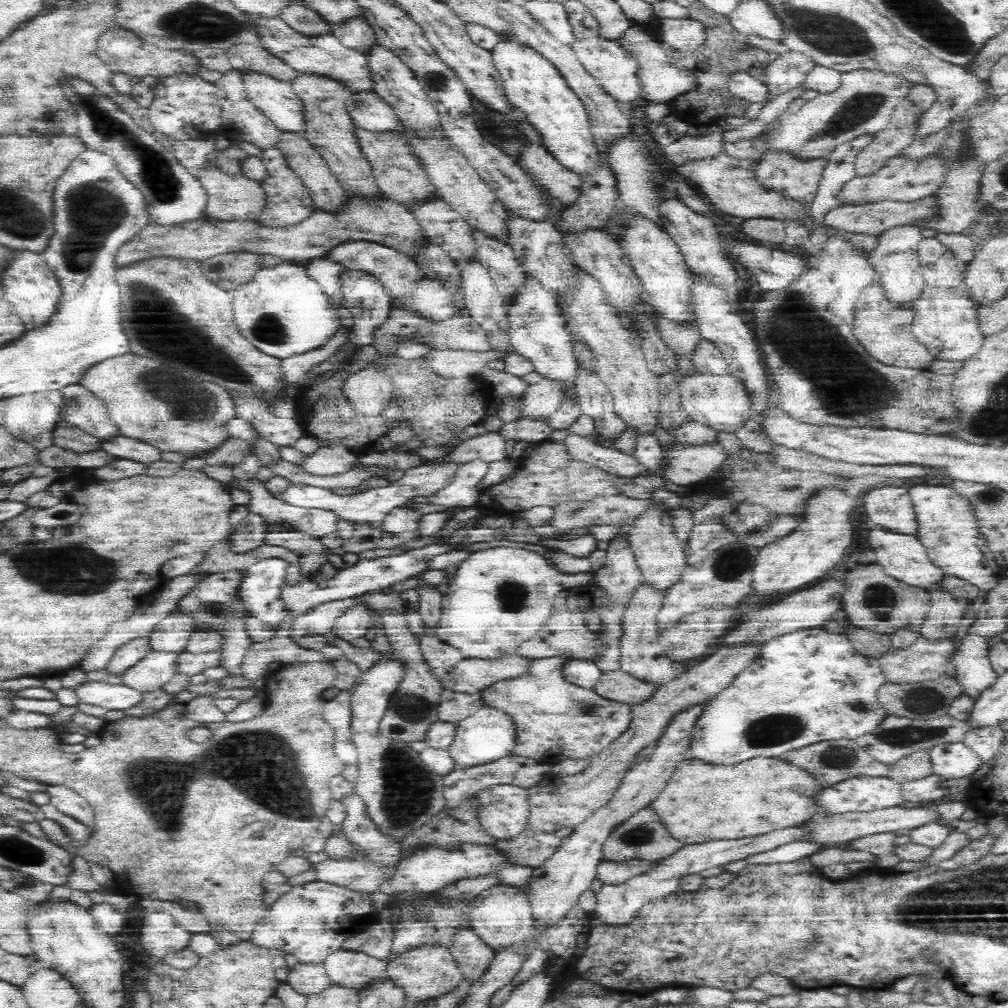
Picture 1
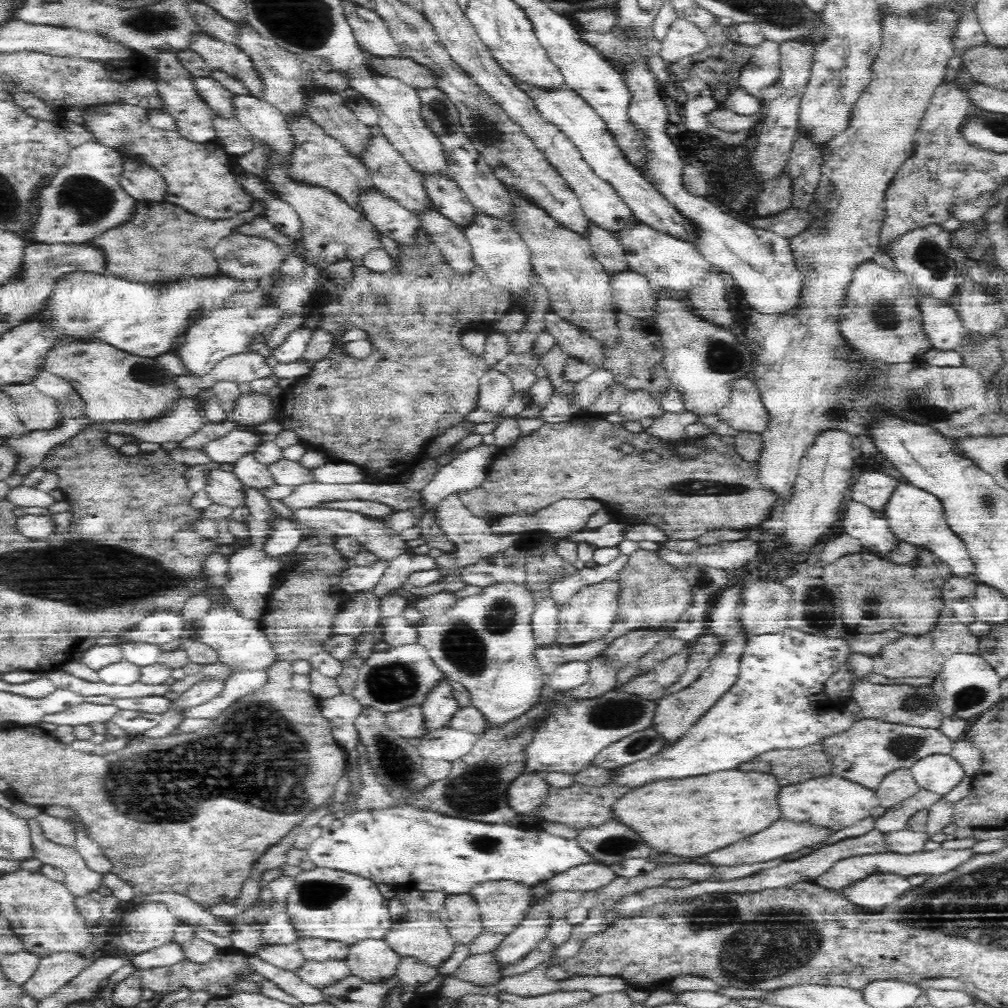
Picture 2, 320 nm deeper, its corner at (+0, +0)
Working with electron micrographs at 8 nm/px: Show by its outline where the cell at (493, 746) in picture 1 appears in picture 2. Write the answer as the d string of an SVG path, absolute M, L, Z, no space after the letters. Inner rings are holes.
M496 580L484 586L481 594L457 599L452 602L452 606L432 616L422 617L414 624L416 642L428 649L428 654L431 654L432 660L442 672L469 690L471 706L484 717L482 733L499 729L526 714L540 699L544 684L550 681L548 675L540 673L532 655L537 647L532 632L532 614L538 606L536 594L536 590L526 582Z

